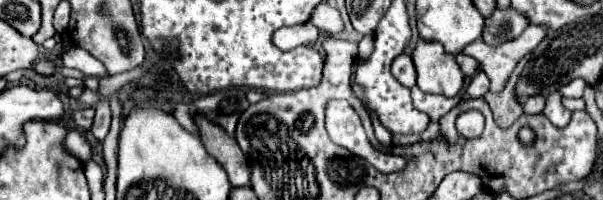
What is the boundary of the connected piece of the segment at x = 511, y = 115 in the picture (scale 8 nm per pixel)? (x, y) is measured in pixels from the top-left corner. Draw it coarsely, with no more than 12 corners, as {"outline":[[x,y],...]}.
{"outline":[[528,61],[514,69],[502,93],[486,93],[498,127],[508,129],[520,115],[514,87]]}

